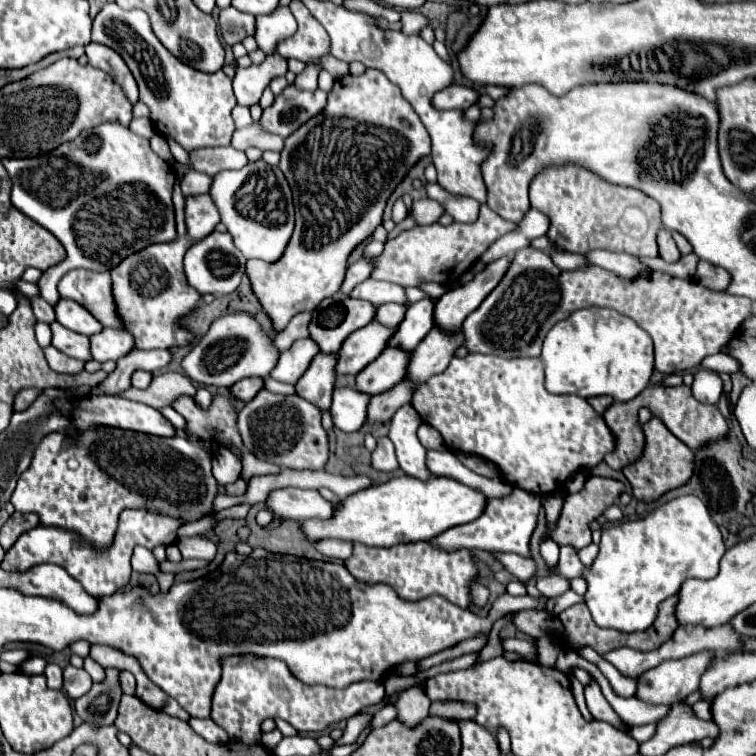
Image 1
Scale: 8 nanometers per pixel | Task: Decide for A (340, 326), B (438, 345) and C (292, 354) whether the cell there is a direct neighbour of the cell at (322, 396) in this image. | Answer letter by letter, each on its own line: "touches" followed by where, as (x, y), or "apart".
A: touches (327, 353)
B: apart
C: touches (307, 368)

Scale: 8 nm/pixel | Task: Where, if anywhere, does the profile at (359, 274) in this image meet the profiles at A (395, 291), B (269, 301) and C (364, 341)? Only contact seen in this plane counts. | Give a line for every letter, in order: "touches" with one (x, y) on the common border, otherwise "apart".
A: touches (358, 284)
B: touches (342, 281)
C: apart

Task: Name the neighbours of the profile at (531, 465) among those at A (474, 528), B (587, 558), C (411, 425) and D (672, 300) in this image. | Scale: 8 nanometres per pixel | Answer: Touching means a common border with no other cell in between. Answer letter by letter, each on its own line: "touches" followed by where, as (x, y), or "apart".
A: touches (527, 490)
B: apart
C: touches (416, 412)
D: touches (503, 356)

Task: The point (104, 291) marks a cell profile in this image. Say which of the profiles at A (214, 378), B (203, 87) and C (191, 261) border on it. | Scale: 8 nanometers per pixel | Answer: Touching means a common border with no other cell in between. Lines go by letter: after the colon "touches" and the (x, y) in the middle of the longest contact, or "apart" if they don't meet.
A: apart
B: apart
C: apart

